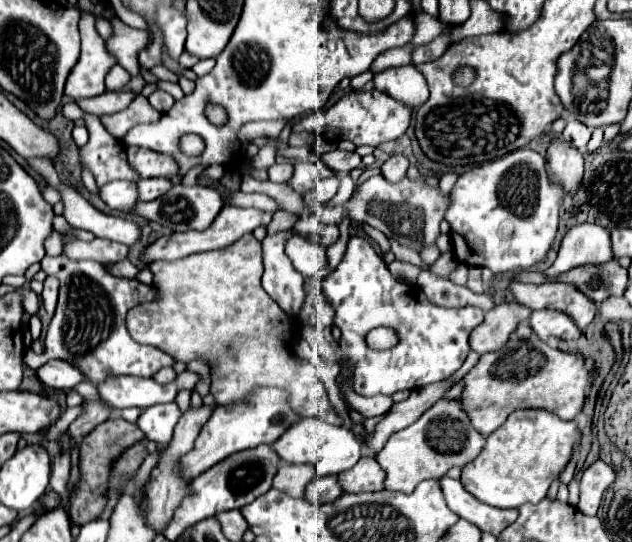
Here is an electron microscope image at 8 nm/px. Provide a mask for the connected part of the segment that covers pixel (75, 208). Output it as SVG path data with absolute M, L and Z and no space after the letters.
M61 184L59 194L63 204L63 218L73 228L89 230L97 238L105 238L125 246L133 246L141 238L141 226L135 220L99 212L73 186Z

